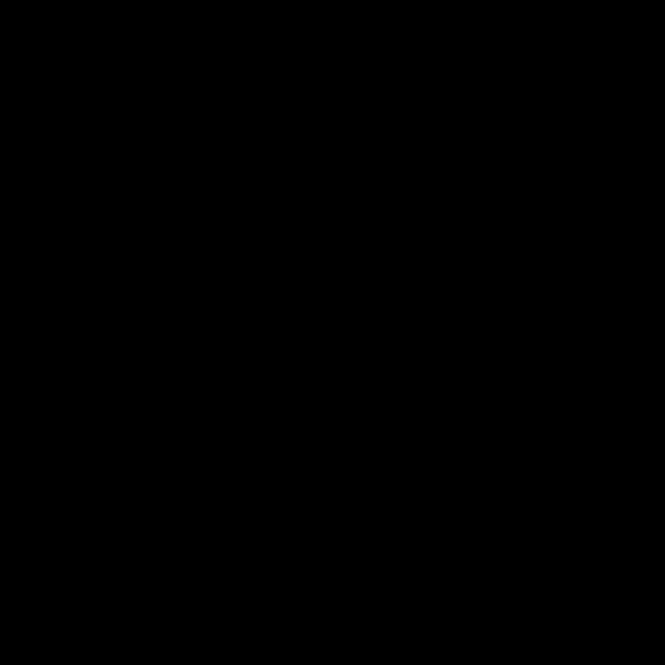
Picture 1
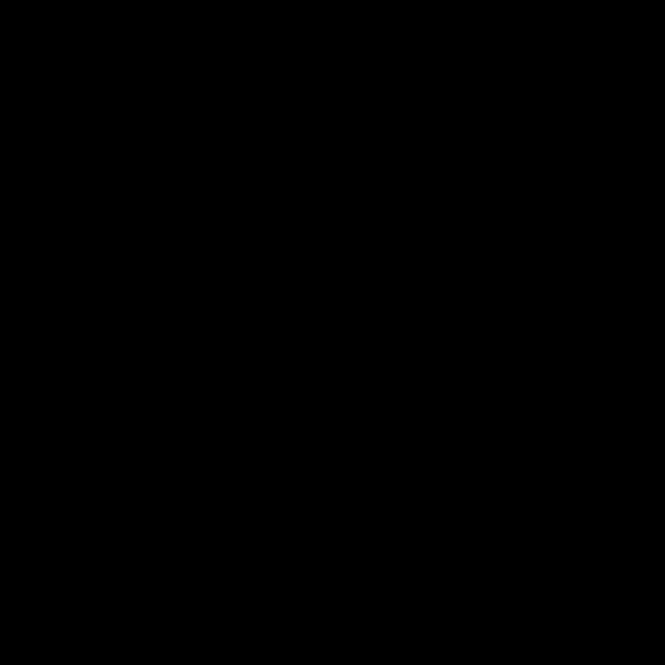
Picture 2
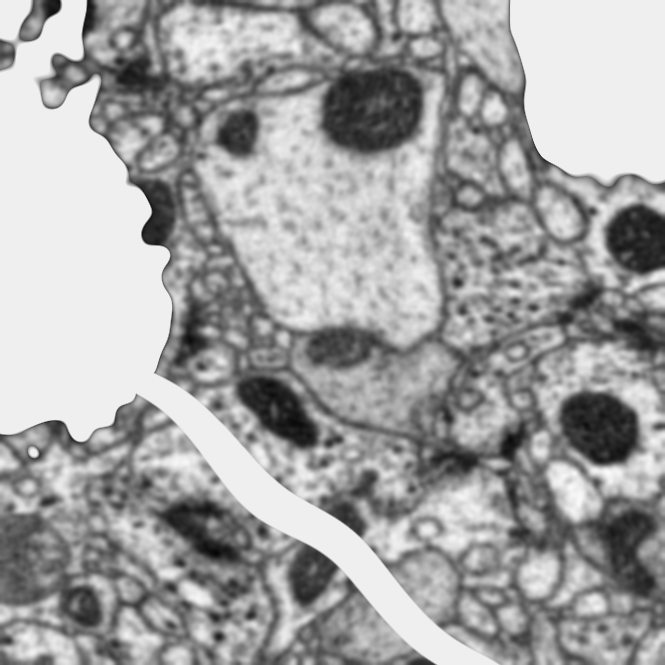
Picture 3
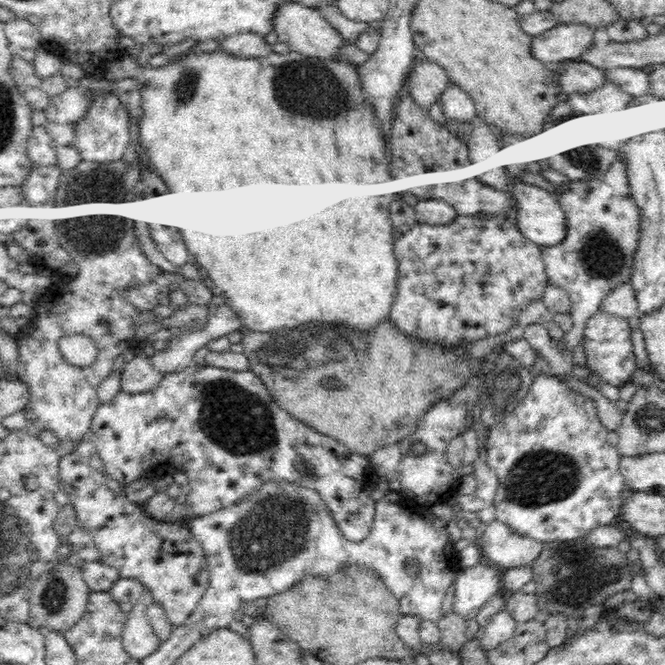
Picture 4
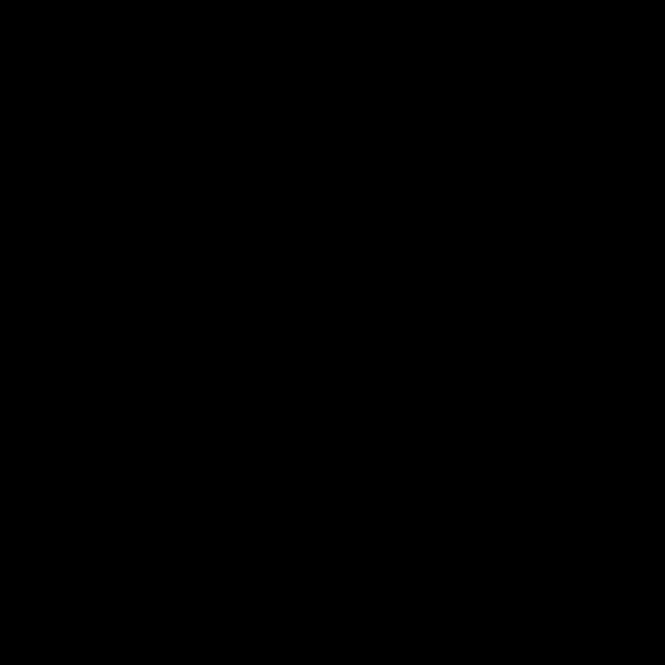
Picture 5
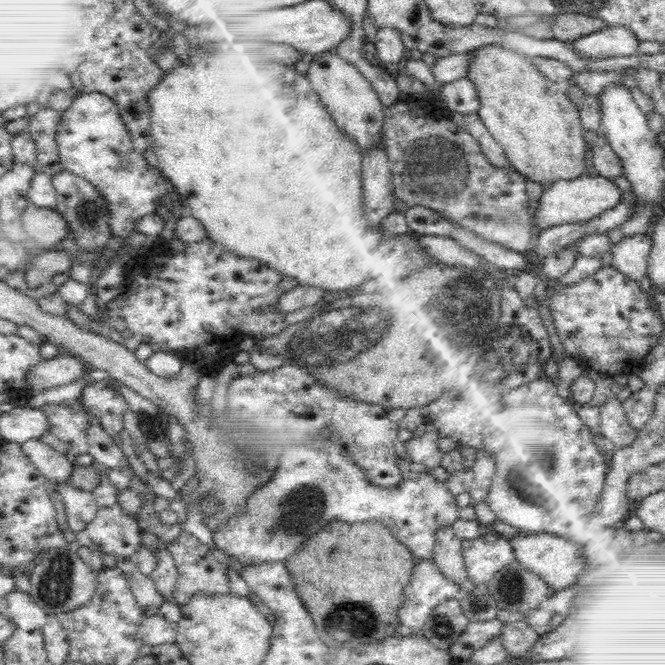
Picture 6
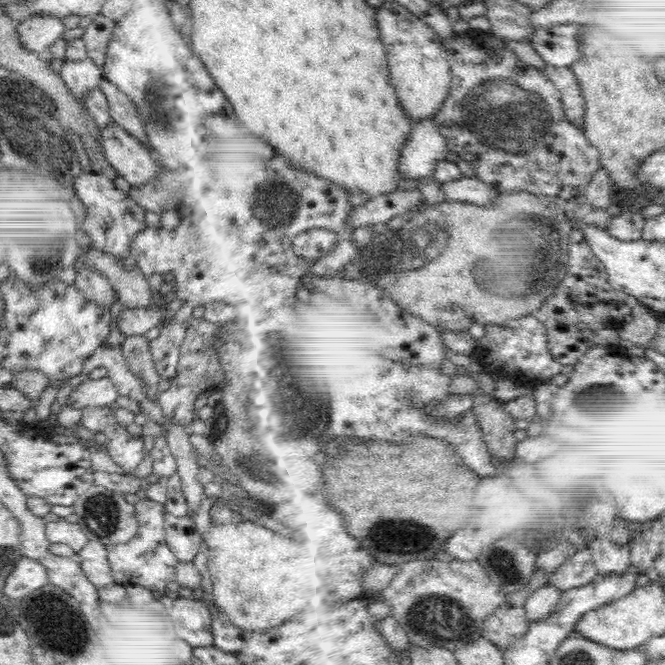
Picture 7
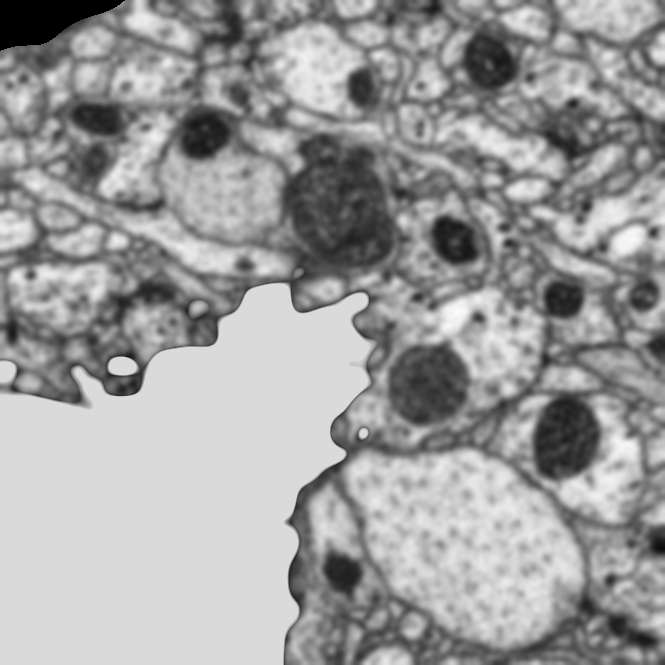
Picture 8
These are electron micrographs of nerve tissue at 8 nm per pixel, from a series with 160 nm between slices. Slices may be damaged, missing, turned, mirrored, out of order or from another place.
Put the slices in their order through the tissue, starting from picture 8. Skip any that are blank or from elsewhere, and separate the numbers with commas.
8, 7, 6, 4, 3

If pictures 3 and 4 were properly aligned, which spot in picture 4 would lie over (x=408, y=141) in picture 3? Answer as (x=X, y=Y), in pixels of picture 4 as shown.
(x=355, y=139)

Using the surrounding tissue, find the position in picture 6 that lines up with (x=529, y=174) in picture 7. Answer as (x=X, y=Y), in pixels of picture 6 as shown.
(x=468, y=218)

